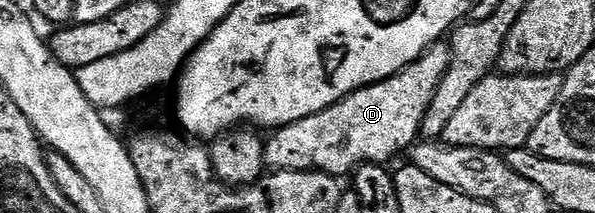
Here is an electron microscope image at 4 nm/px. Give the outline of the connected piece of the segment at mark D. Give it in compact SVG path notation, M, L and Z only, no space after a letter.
M438 40L421 54L409 66L405 66L395 76L347 95L343 100L331 104L315 116L295 120L291 124L272 131L273 135L265 138L265 165L270 171L275 170L318 170L320 174L334 176L352 175L358 166L366 164L385 164L388 158L396 156L400 150L408 151L418 141L423 124L423 116L443 80L449 71L451 50L444 41Z

